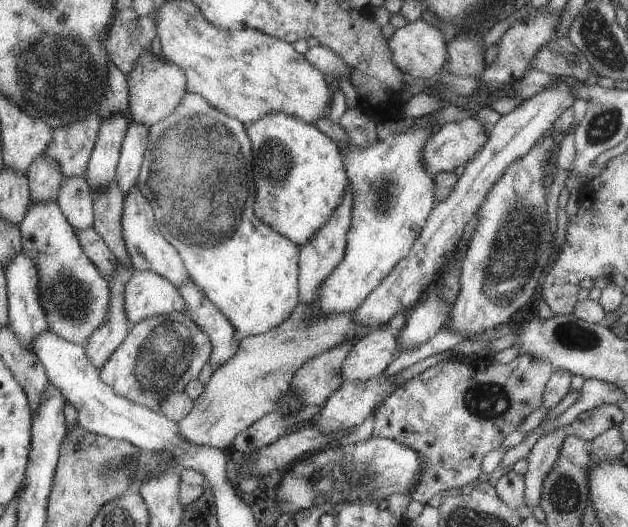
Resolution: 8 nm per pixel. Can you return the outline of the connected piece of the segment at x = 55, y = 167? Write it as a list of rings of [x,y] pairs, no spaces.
[[[47,154],[39,155],[26,174],[30,180],[32,204],[57,201],[65,182],[64,172],[58,162]]]

